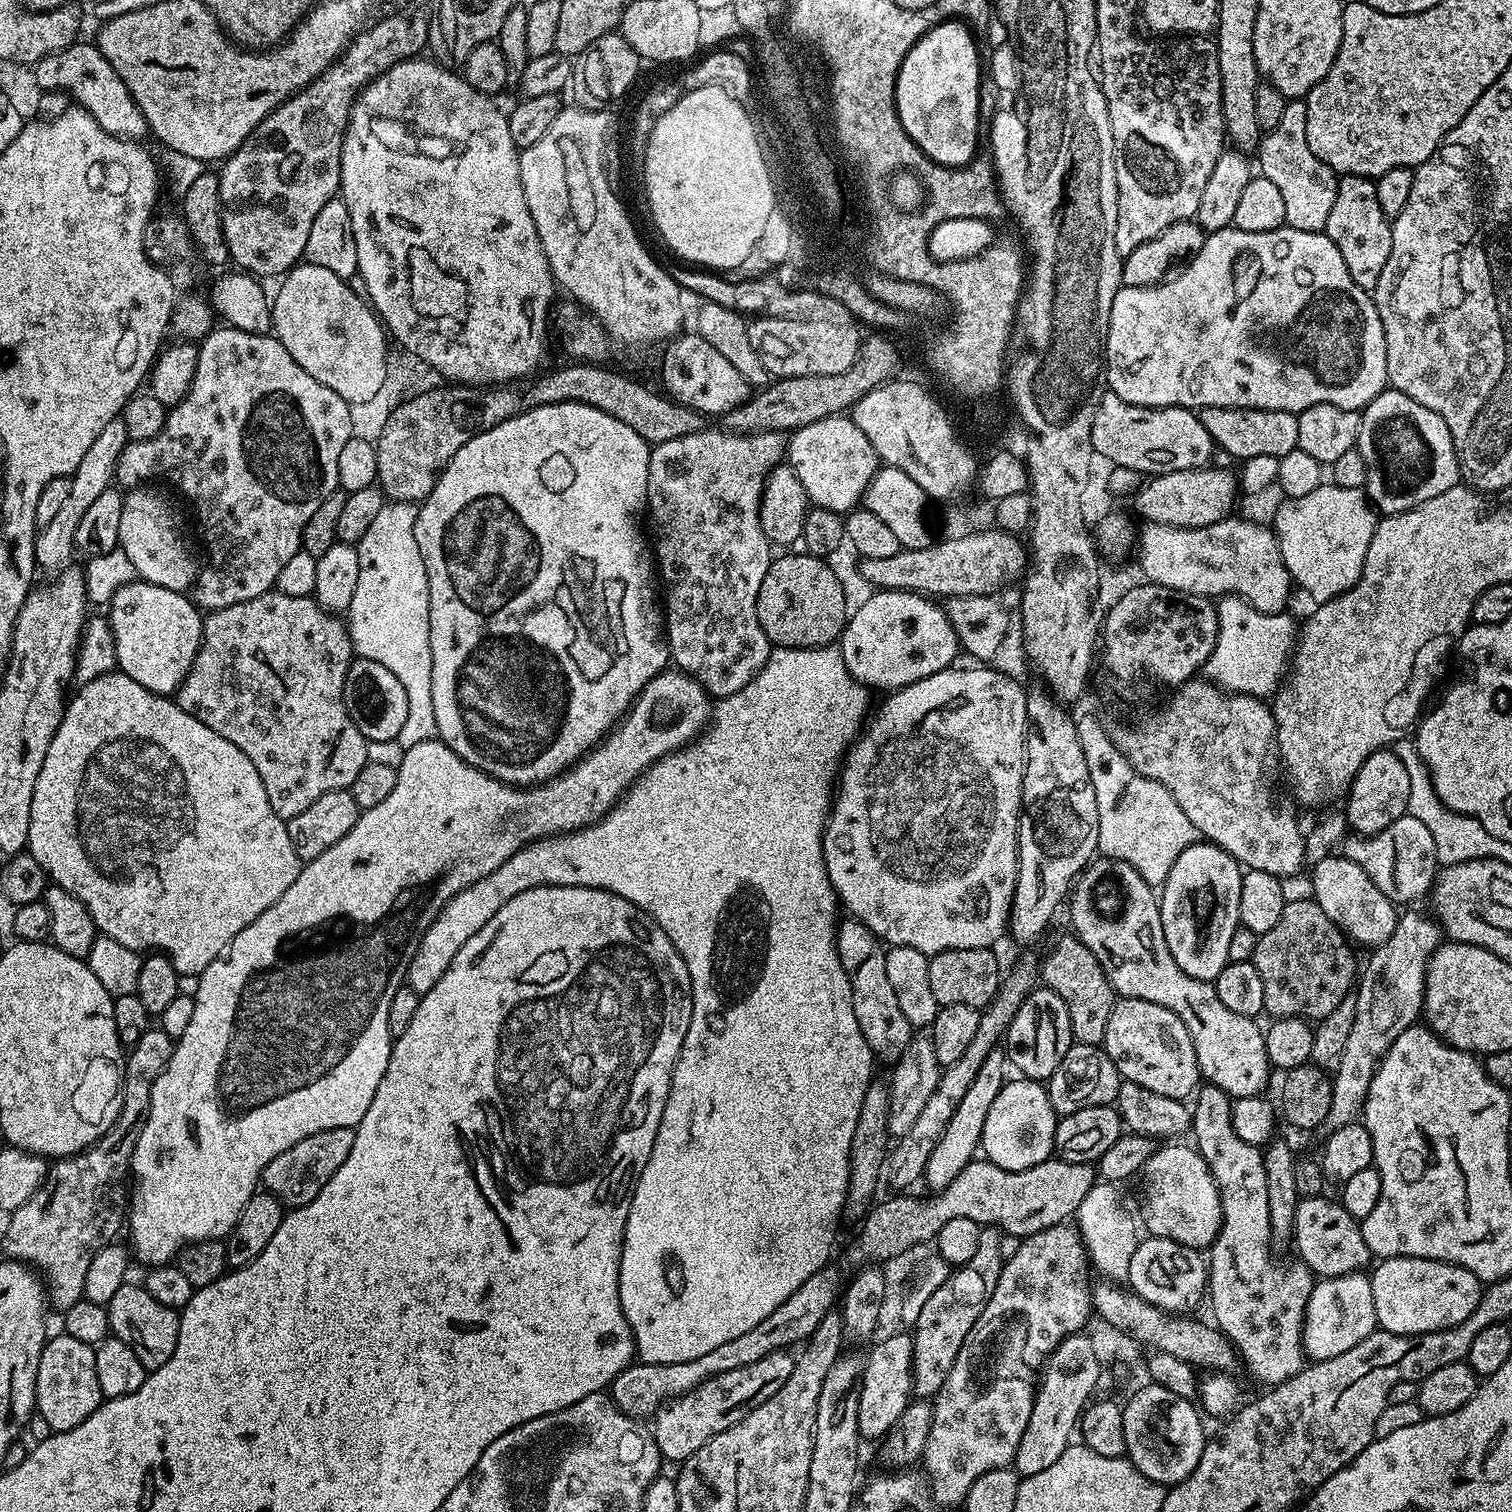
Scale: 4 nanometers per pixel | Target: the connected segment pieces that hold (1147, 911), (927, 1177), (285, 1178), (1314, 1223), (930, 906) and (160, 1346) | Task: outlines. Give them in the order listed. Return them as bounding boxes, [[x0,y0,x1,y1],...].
[[1066,858,1270,1096],[922,1050,1006,1190],[260,1128,355,1209],[1292,1195,1374,1278],[824,666,1028,958],[106,1282,180,1371]]

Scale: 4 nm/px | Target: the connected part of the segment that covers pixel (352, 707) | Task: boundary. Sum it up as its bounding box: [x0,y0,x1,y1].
[344,659,406,741]

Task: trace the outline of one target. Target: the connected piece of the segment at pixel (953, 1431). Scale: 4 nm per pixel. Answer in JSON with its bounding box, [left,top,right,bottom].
[922,1222,1093,1505]

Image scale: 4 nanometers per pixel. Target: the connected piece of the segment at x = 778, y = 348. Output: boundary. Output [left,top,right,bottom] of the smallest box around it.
[748,315,862,378]

